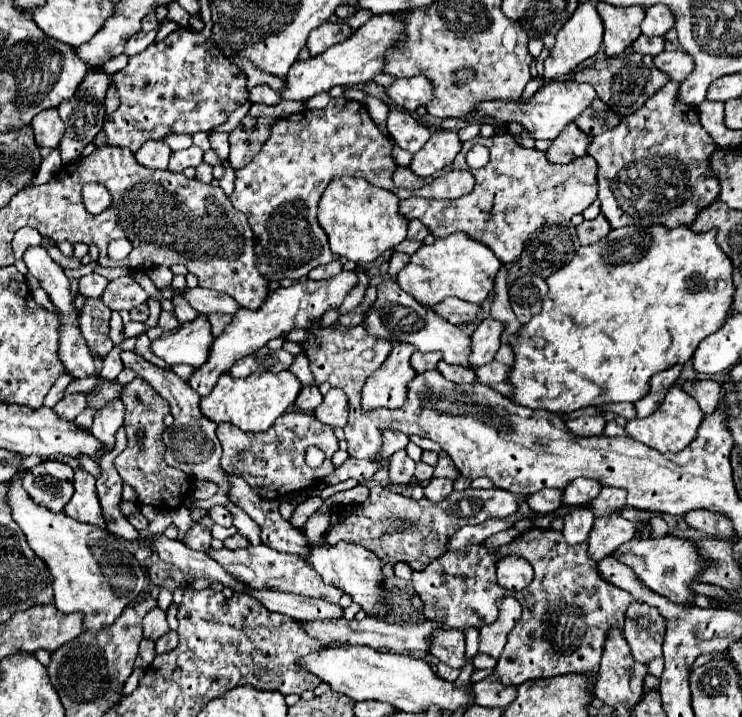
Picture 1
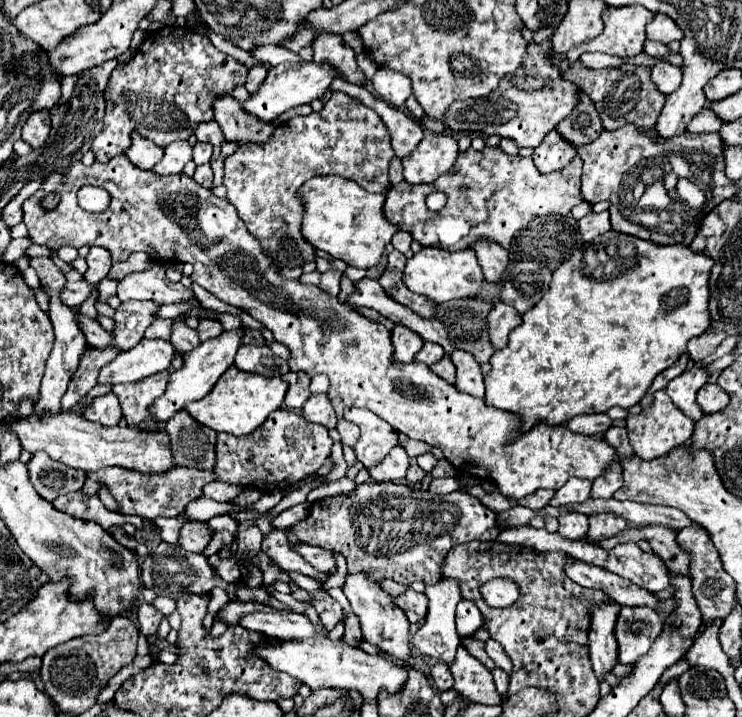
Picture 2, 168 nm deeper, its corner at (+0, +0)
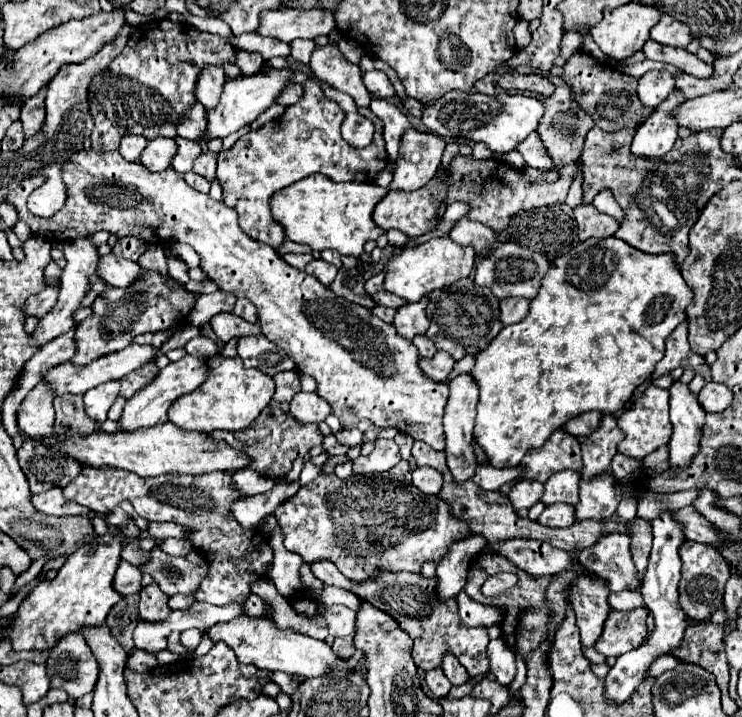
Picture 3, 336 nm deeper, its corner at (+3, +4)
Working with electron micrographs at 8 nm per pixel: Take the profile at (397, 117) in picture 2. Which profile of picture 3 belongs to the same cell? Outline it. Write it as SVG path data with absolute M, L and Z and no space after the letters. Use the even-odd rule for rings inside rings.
M372 99L370 111L372 111L376 117L382 119L388 159L390 159L390 161L396 161L402 131L406 131L406 129L410 127L408 117L402 113L402 109L398 109L394 103L390 103L390 101L386 101L386 99Z

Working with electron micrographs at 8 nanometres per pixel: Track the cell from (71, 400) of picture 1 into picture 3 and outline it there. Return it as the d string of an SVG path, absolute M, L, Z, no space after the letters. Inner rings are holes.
M142 269L142 275L130 287L120 289L108 285L106 291L92 303L92 315L76 329L76 353L72 361L86 365L106 353L128 347L136 335L168 331L176 325L186 325L194 303L196 293L186 289L170 289L166 279L152 269Z

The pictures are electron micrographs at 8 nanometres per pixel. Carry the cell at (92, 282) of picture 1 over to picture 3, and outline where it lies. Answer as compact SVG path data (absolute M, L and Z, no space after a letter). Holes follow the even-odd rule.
M46 287L44 291L26 299L26 303L22 307L24 315L26 317L42 317L46 311L50 311L50 307L54 307L56 299L58 299L58 289Z

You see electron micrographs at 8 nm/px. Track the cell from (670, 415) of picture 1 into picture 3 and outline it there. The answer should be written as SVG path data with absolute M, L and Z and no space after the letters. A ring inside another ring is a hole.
M652 383L642 393L642 397L638 397L634 401L634 405L618 417L618 425L622 427L622 431L626 435L624 441L618 443L618 453L626 455L626 457L634 457L634 459L644 459L648 453L652 453L654 449L658 449L660 445L666 445L670 441L672 425L668 419L668 399L670 399L670 393Z

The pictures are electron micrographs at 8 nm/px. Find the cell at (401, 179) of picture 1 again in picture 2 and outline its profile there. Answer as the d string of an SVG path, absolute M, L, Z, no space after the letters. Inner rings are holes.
M485 147L483 151L467 149L459 153L457 163L441 175L441 179L429 183L429 185L409 185L401 181L397 187L393 185L387 193L385 201L385 217L393 223L399 223L403 231L409 231L415 241L427 247L443 247L449 251L467 249L477 241L493 241L499 243L503 249L511 249L511 243L515 235L527 227L535 217L547 217L547 215L567 215L575 205L583 201L581 197L581 159L575 157L567 167L561 171L553 171L549 175L539 173L531 157L521 155L507 155L501 151L501 147ZM431 191L443 191L447 195L447 205L441 211L431 211L425 205L425 199Z

